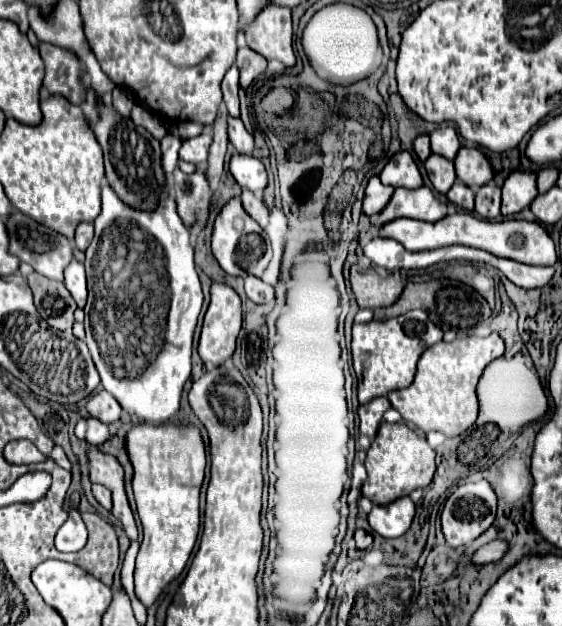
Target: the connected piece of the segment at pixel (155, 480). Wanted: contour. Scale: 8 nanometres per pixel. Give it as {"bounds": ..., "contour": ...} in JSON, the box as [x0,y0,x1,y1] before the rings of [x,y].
{"bounds":[126,422,206,608],"contour":[[[138,422],[138,426],[134,426],[128,432],[126,448],[134,466],[132,488],[134,488],[136,508],[142,520],[142,528],[144,528],[144,540],[142,540],[142,546],[136,558],[136,570],[134,570],[134,592],[136,592],[136,598],[142,602],[142,606],[150,608],[160,598],[164,588],[182,574],[190,558],[190,552],[194,548],[194,542],[200,530],[198,496],[200,496],[202,480],[204,480],[206,454],[204,454],[204,446],[202,446],[202,438],[198,430],[194,428],[182,430],[182,428],[174,428],[172,424],[156,426],[156,424],[146,424],[146,422]]]}

